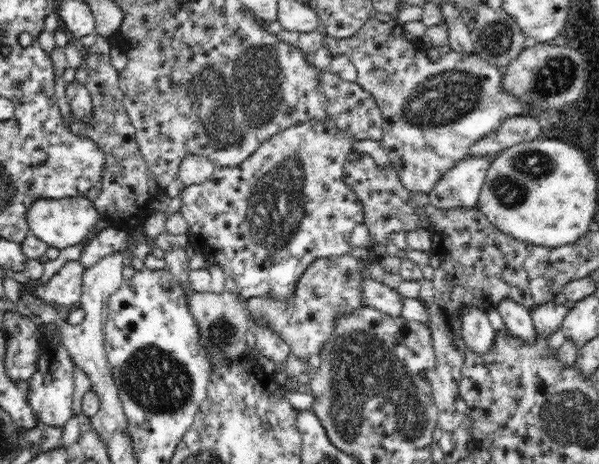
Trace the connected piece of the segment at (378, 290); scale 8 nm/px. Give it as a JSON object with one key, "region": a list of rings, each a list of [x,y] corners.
{"region":[[[365,276],[362,281],[362,295],[369,307],[391,317],[401,316],[404,298],[396,289]]]}

